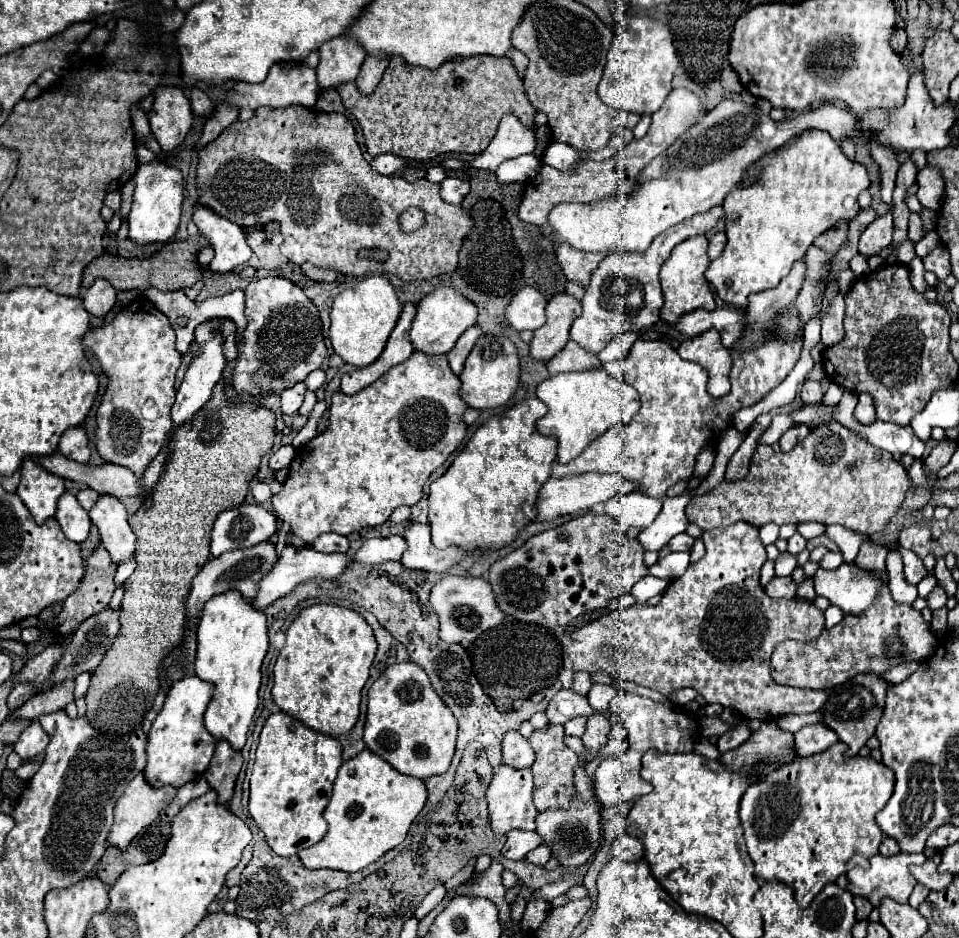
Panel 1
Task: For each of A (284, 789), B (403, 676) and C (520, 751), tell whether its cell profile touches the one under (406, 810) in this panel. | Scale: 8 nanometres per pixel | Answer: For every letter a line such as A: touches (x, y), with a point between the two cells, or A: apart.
A: touches (323, 811)
B: touches (393, 766)
C: apart

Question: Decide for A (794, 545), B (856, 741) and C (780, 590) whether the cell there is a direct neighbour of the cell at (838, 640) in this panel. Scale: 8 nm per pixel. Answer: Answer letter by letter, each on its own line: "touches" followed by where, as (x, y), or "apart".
A: apart
B: touches (856, 675)
C: apart

